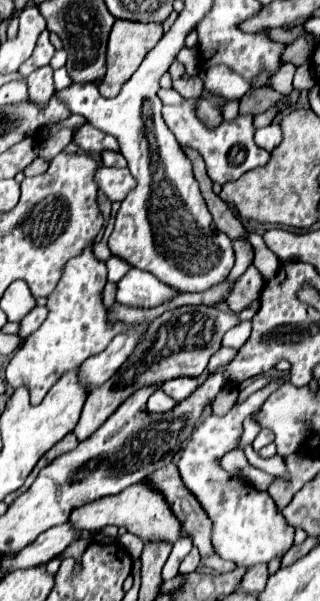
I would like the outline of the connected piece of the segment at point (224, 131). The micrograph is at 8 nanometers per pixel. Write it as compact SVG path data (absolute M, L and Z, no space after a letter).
M188 100L188 102L180 104L180 106L164 106L162 116L164 116L164 122L168 124L168 128L174 132L180 146L188 146L188 148L194 148L196 152L200 152L200 156L206 162L208 176L218 184L226 184L230 180L236 180L244 172L248 172L252 168L258 168L258 166L264 166L270 160L270 152L266 152L266 150L262 150L262 148L258 148L254 144L252 116L238 116L234 122L222 122L220 128L208 130L194 116L192 100Z

